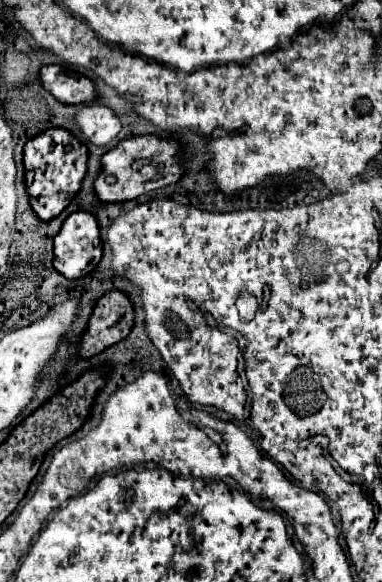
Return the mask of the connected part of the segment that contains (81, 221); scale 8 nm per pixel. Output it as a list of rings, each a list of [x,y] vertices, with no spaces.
[[[73,212],[55,236],[53,266],[65,278],[81,278],[97,268],[103,256],[103,242],[97,218],[89,212]]]

